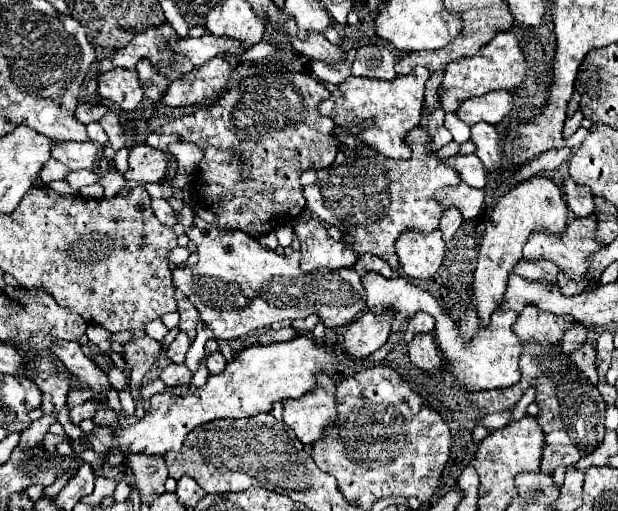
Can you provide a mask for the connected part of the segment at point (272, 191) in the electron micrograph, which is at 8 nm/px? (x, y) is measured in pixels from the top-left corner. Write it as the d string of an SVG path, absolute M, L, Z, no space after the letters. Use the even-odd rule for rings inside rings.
M285 71L285 73L273 73L273 75L253 75L253 77L243 79L237 87L225 91L225 93L217 99L217 103L213 103L211 107L203 107L203 109L199 109L199 111L193 113L193 115L187 115L187 117L169 121L167 125L163 125L163 127L159 128L156 132L167 135L181 135L181 141L193 141L193 143L201 145L203 151L205 151L205 157L203 157L203 159L199 161L199 165L197 165L199 173L203 175L203 177L199 179L201 183L197 183L197 203L203 205L203 207L209 207L209 209L219 217L217 221L219 221L221 227L227 227L227 229L241 229L241 231L245 231L245 233L251 235L251 237L261 237L261 235L265 235L265 233L277 229L279 225L285 225L285 223L289 223L289 221L295 221L295 219L299 217L299 213L303 211L303 207L305 207L305 197L303 197L303 187L299 185L299 175L310 168L319 170L328 167L335 160L337 153L337 141L333 141L335 123L333 123L331 117L323 117L323 115L319 115L319 111L317 111L317 105L319 105L321 101L325 101L327 97L329 97L327 87L325 87L321 81L317 81L317 79L313 79L313 77L305 75L305 73L289 73L289 71ZM233 151L241 153L241 155L245 157L247 165L249 165L249 181L245 181L245 185L239 183L239 169L237 169L237 163L231 159L231 153L233 153Z

